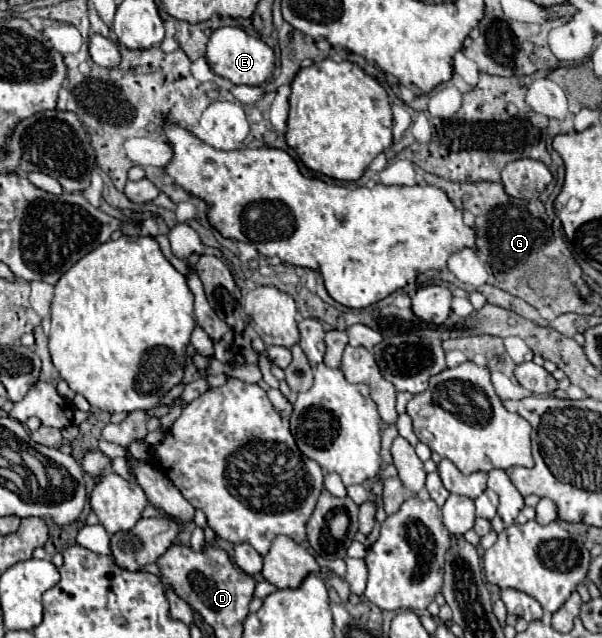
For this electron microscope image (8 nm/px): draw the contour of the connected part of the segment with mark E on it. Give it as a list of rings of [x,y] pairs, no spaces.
[[[219,27],[217,31],[213,31],[207,41],[205,57],[213,73],[221,75],[223,79],[229,79],[235,85],[261,85],[273,73],[275,67],[275,55],[271,47],[267,47],[261,39],[247,35],[239,27]]]

